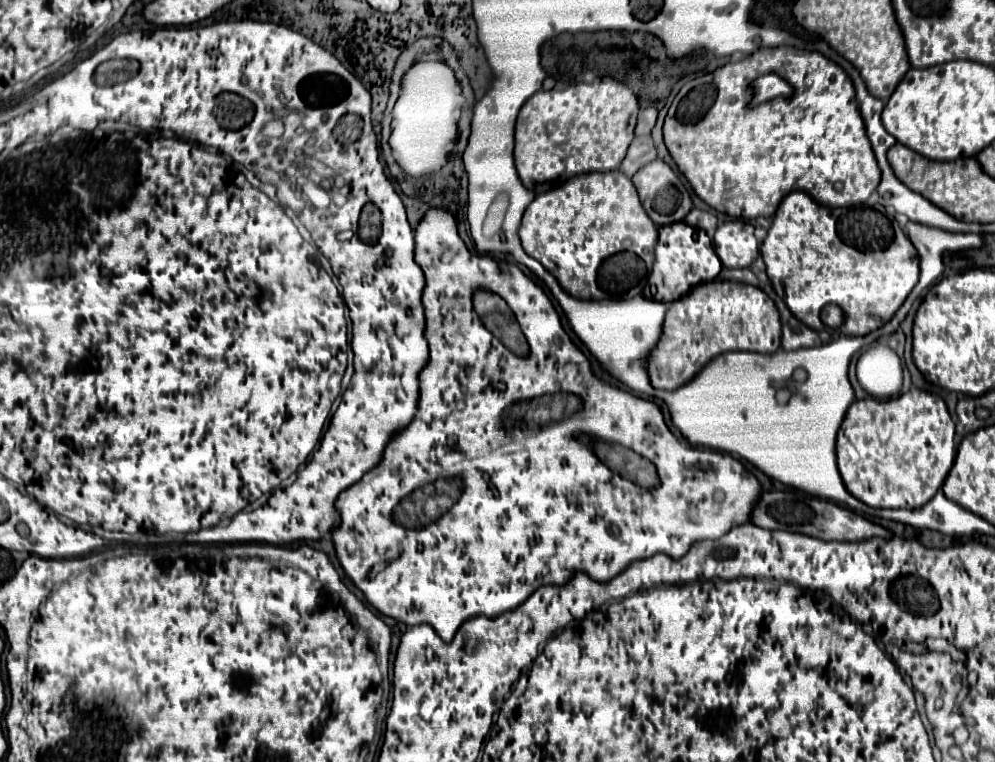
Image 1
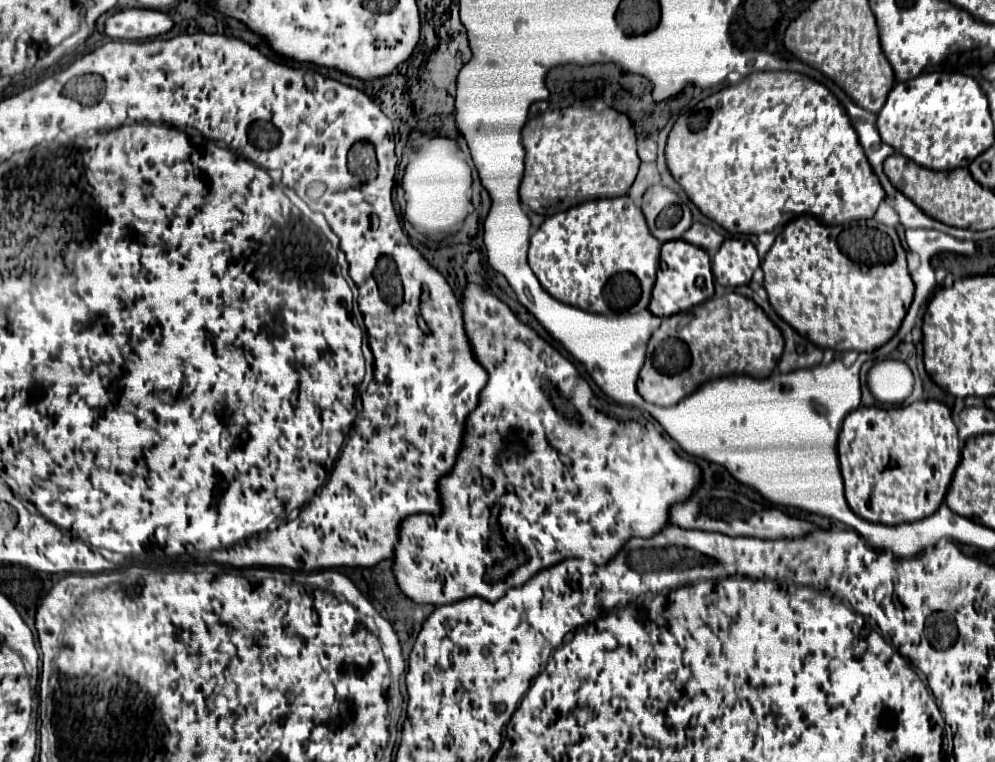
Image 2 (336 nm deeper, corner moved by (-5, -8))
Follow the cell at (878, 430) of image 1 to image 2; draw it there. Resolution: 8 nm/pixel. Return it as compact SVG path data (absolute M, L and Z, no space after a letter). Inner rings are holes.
M917 401L917 403L911 403L907 407L889 407L889 409L883 409L883 407L857 407L855 411L851 411L845 421L843 421L843 429L839 433L839 445L837 445L837 453L839 453L839 463L841 463L841 475L843 475L843 481L845 481L845 497L847 497L847 503L849 507L853 509L855 515L859 515L861 519L865 521L871 521L871 523L883 523L883 525L897 525L897 519L923 519L927 515L933 515L939 505L943 503L945 499L945 493L947 493L947 487L951 483L951 477L955 473L955 467L959 465L959 459L961 459L961 447L959 447L959 437L957 437L957 427L951 419L951 411L947 405L943 405L941 401Z

